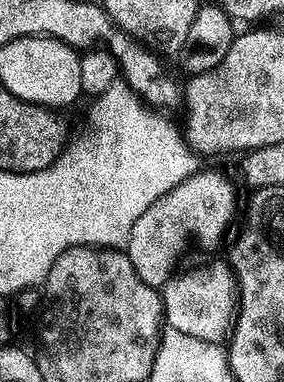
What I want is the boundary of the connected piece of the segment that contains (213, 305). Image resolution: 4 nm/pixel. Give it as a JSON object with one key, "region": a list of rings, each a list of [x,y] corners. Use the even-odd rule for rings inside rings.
{"region":[[[226,261],[193,268],[179,278],[170,278],[161,290],[160,300],[168,327],[201,341],[222,343],[230,333],[237,308],[234,273]]]}

